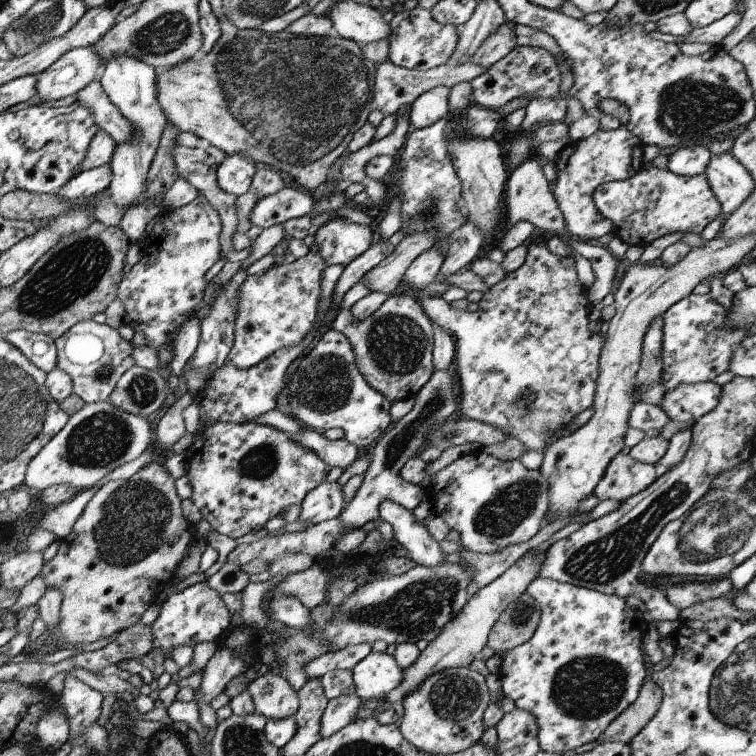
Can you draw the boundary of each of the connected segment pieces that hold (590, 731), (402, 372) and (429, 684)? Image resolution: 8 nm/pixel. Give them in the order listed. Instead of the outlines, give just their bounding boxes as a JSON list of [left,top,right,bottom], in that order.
[[495,577,649,753],[332,294,433,403],[399,667,489,755]]

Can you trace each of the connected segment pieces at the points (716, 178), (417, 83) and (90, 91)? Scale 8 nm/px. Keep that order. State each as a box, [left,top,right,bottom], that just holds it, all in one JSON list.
[[703,151,754,217],[371,59,487,116],[75,78,130,144]]

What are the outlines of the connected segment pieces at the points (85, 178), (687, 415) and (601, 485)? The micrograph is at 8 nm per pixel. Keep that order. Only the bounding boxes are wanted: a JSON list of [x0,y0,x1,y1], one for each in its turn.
[[55,164,112,201],[658,381,720,422],[592,451,655,502]]

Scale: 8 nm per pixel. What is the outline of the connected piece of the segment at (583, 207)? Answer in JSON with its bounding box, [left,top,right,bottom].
[552,126,643,242]

